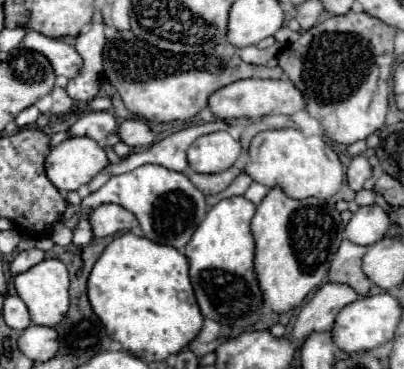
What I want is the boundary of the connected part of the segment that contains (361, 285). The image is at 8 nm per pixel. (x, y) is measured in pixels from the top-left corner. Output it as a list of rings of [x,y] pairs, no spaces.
[[[343,240],[337,254],[333,256],[331,268],[329,268],[329,282],[347,284],[351,286],[359,296],[367,296],[371,292],[371,282],[361,270],[361,258],[365,254],[363,246],[357,246],[349,240]]]

